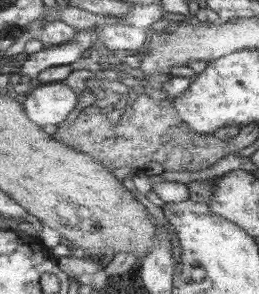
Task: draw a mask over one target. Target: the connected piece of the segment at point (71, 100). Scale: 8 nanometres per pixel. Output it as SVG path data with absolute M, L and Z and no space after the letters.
M67 81L41 83L22 100L26 113L40 126L62 124L78 106L78 94Z

